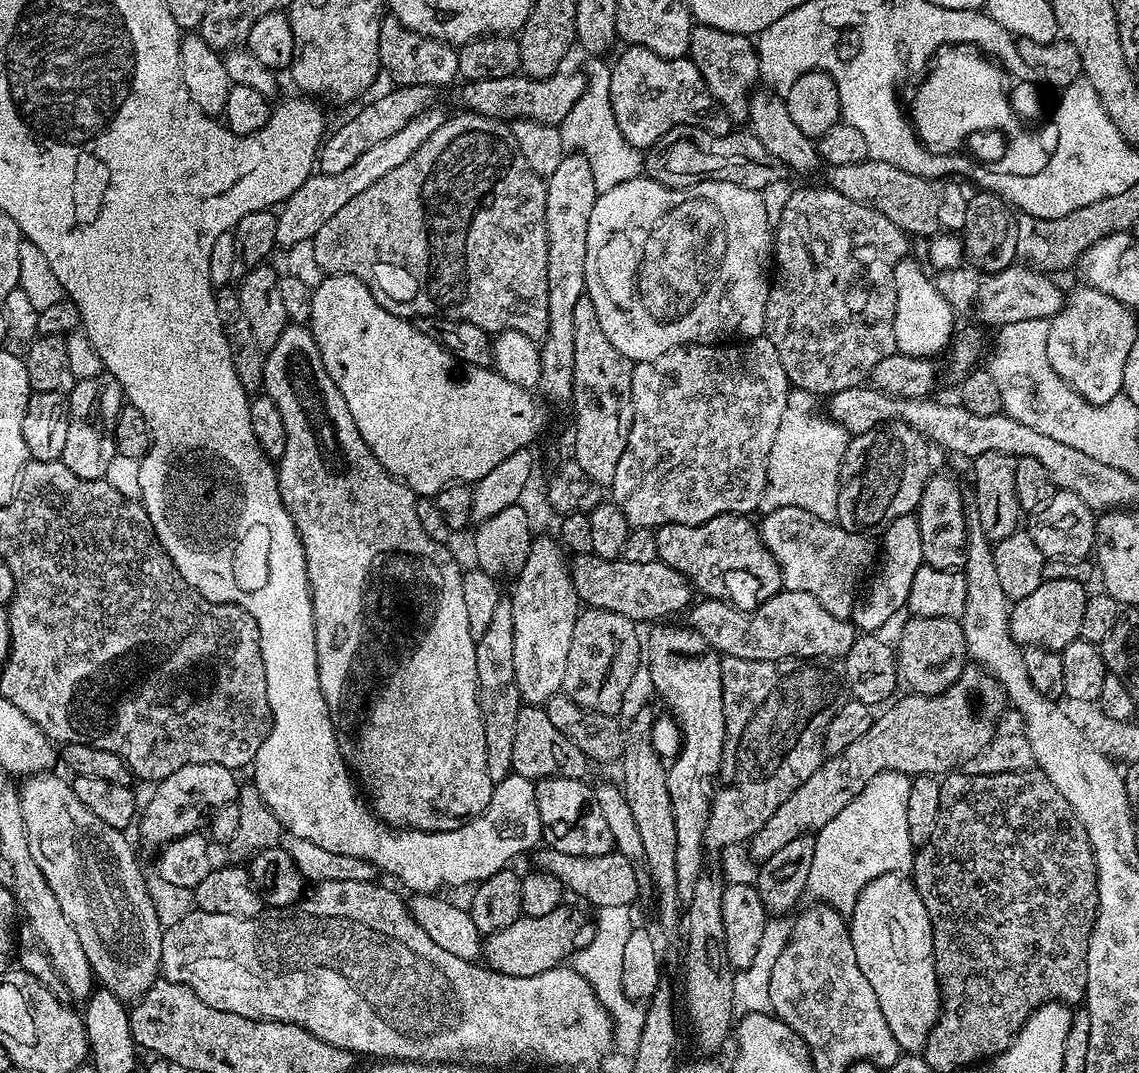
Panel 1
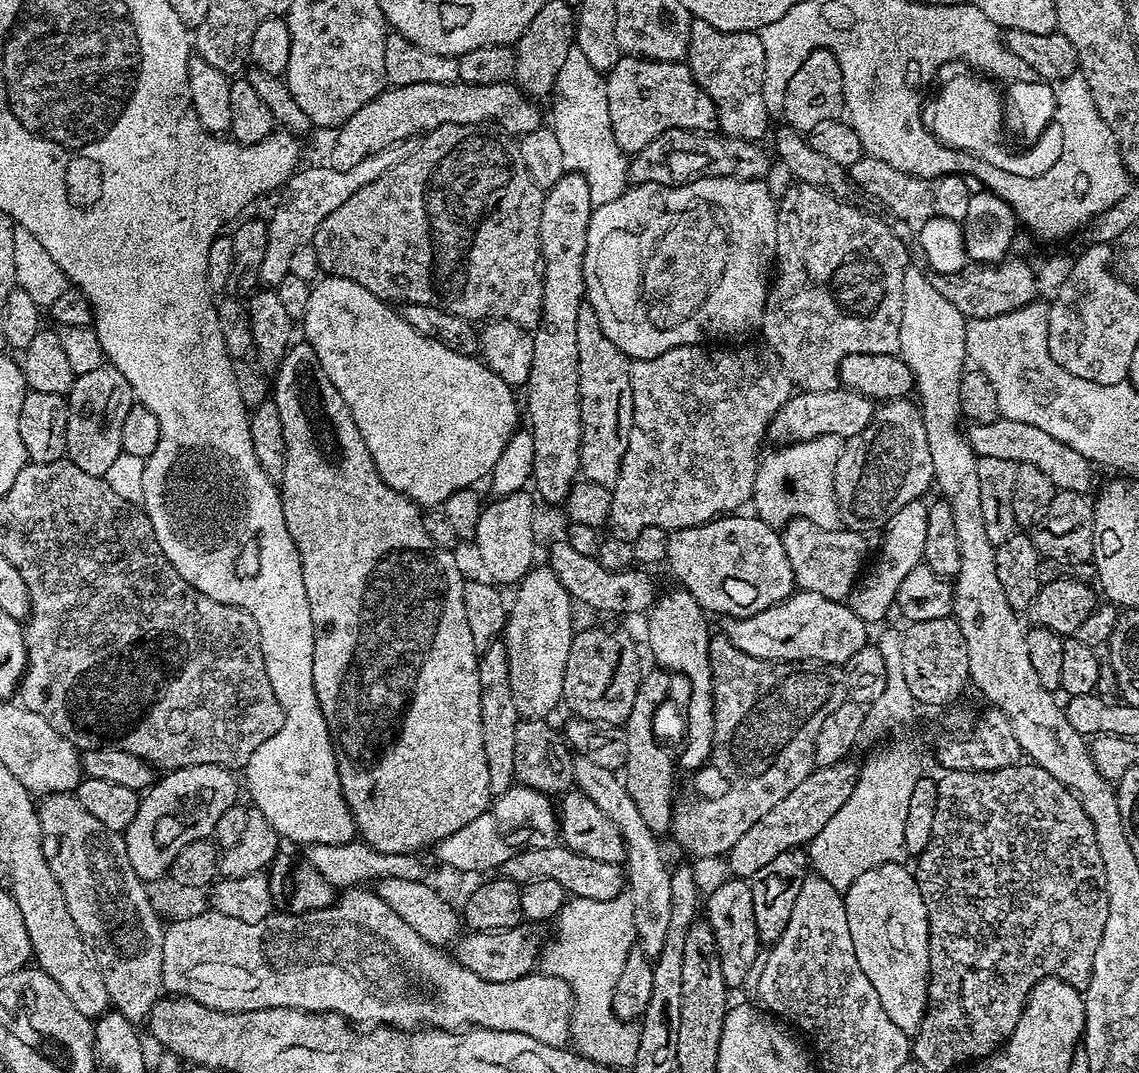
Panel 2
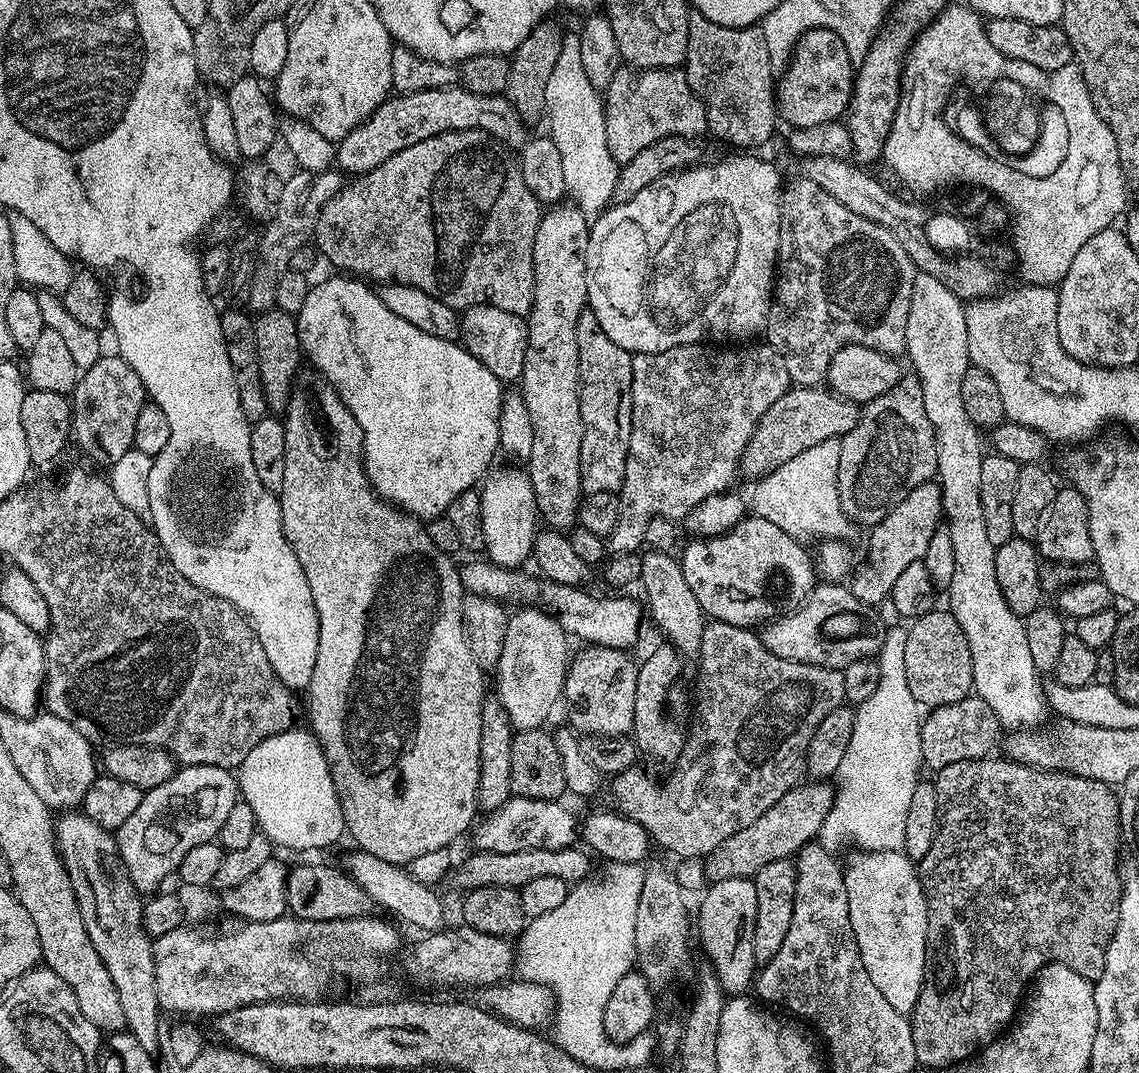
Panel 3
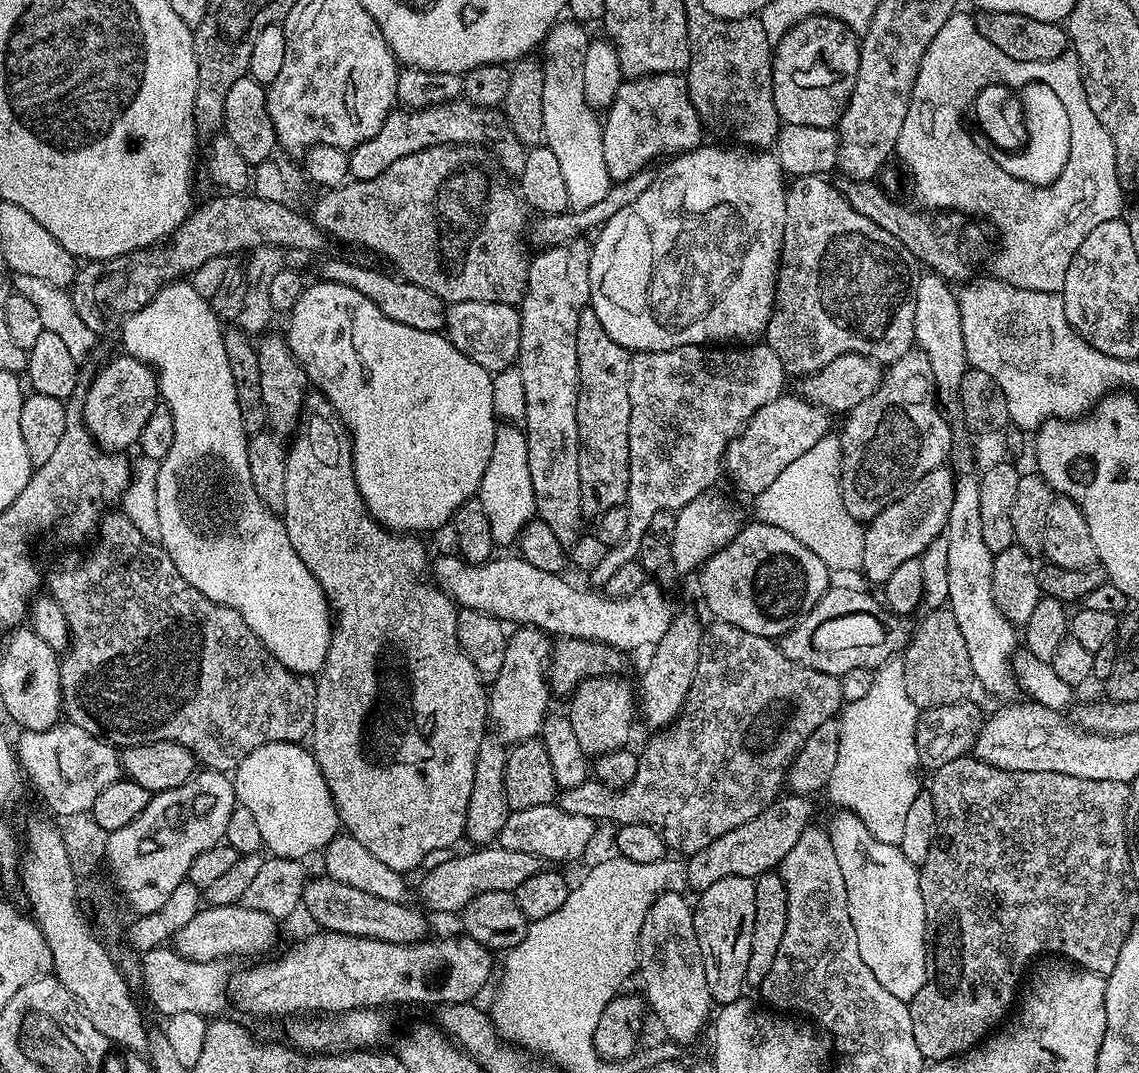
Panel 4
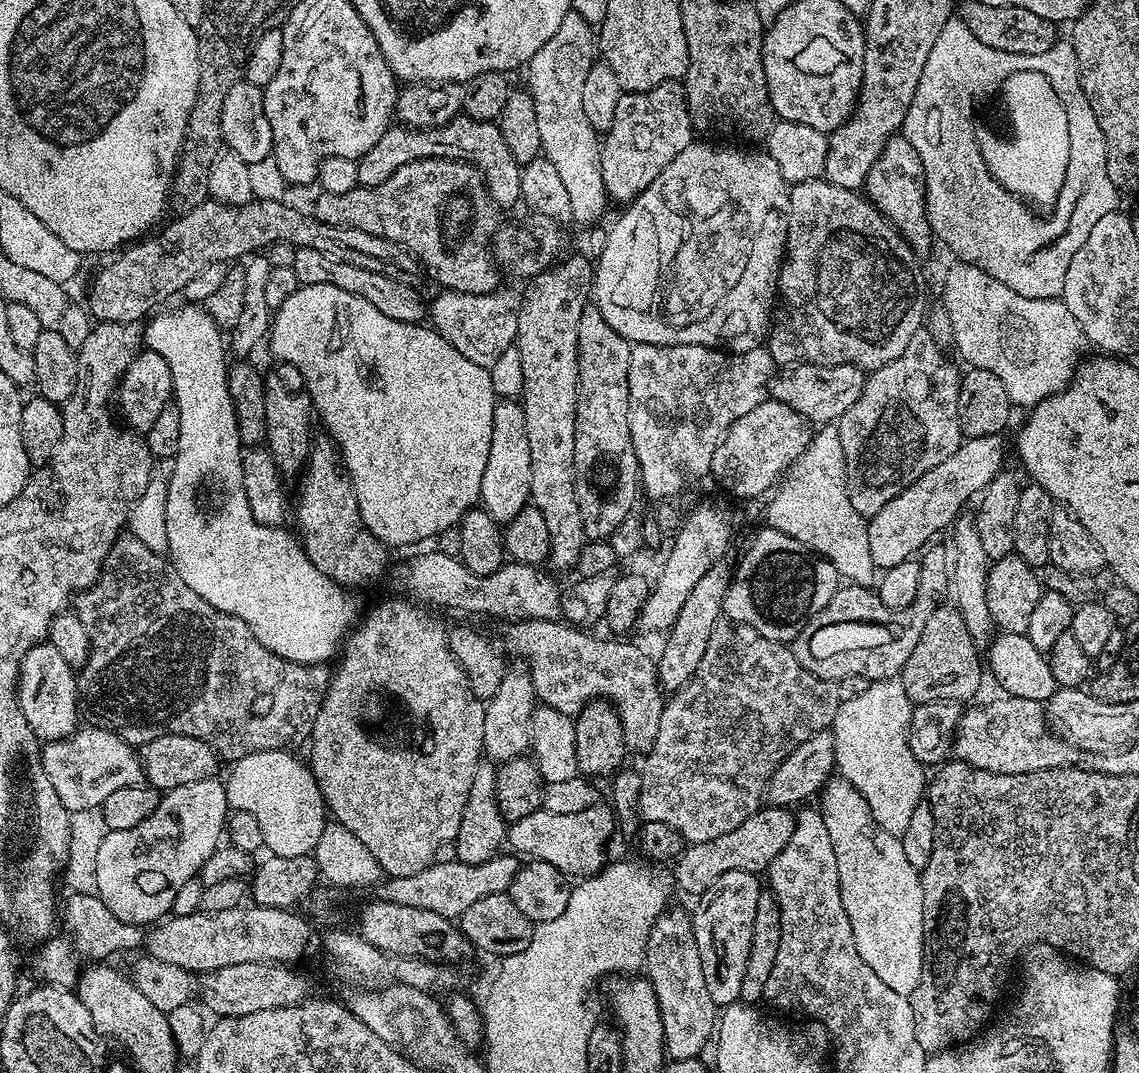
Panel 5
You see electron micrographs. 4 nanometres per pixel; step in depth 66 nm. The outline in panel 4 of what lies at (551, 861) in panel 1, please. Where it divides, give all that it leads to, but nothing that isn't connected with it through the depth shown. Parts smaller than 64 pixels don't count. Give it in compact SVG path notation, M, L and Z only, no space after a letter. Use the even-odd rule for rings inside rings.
M480 846L475 850L468 850L472 852L463 852L461 851L455 858L451 859L450 862L443 863L442 866L437 866L433 869L425 871L423 873L420 880L420 900L425 904L423 907L425 909L433 908L436 912L456 912L456 914L463 913L464 908L470 902L474 902L474 898L478 898L478 894L487 894L490 890L502 890L503 892L516 892L518 890L518 886L522 886L522 882L526 882L527 879L531 878L532 875L538 874L542 871L542 861L539 856L535 856L534 854L526 854L522 850L506 850L505 848L501 848L499 846Z

